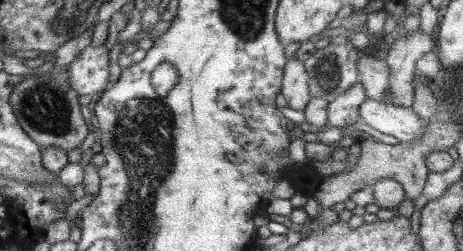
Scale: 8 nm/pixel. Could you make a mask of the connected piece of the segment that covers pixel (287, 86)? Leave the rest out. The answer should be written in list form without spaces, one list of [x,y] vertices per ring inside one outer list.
[[[289,59],[284,68],[282,89],[280,92],[287,100],[291,110],[304,111],[312,99],[308,87],[309,75],[304,63],[298,59]]]

